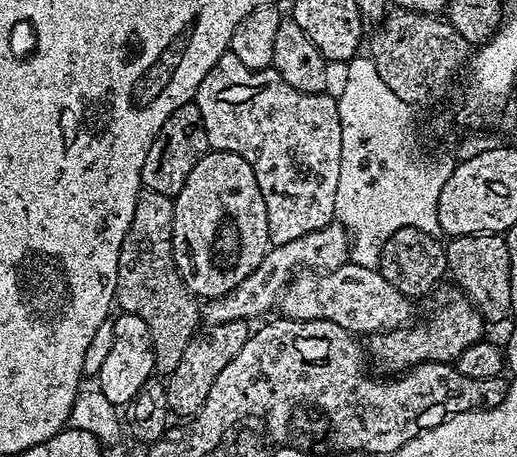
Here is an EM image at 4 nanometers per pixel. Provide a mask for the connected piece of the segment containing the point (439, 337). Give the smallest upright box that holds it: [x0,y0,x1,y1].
[370,285,486,373]

